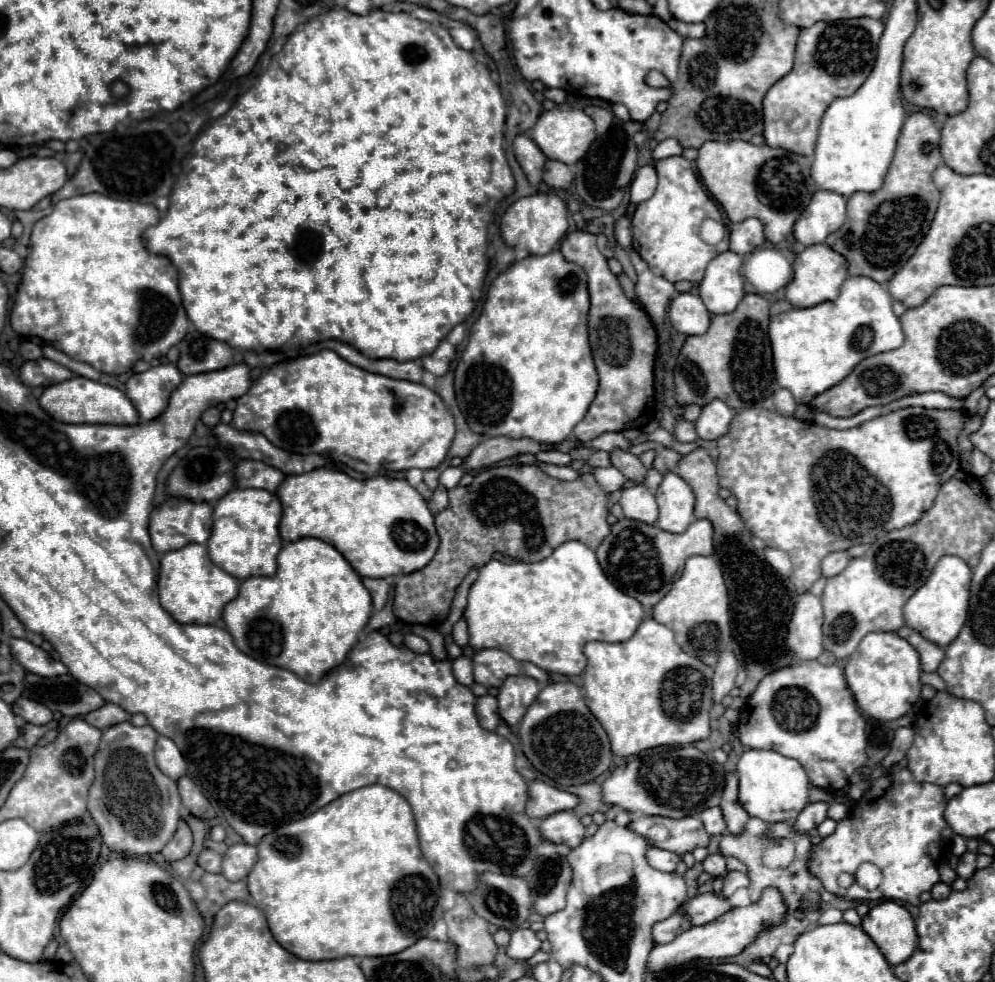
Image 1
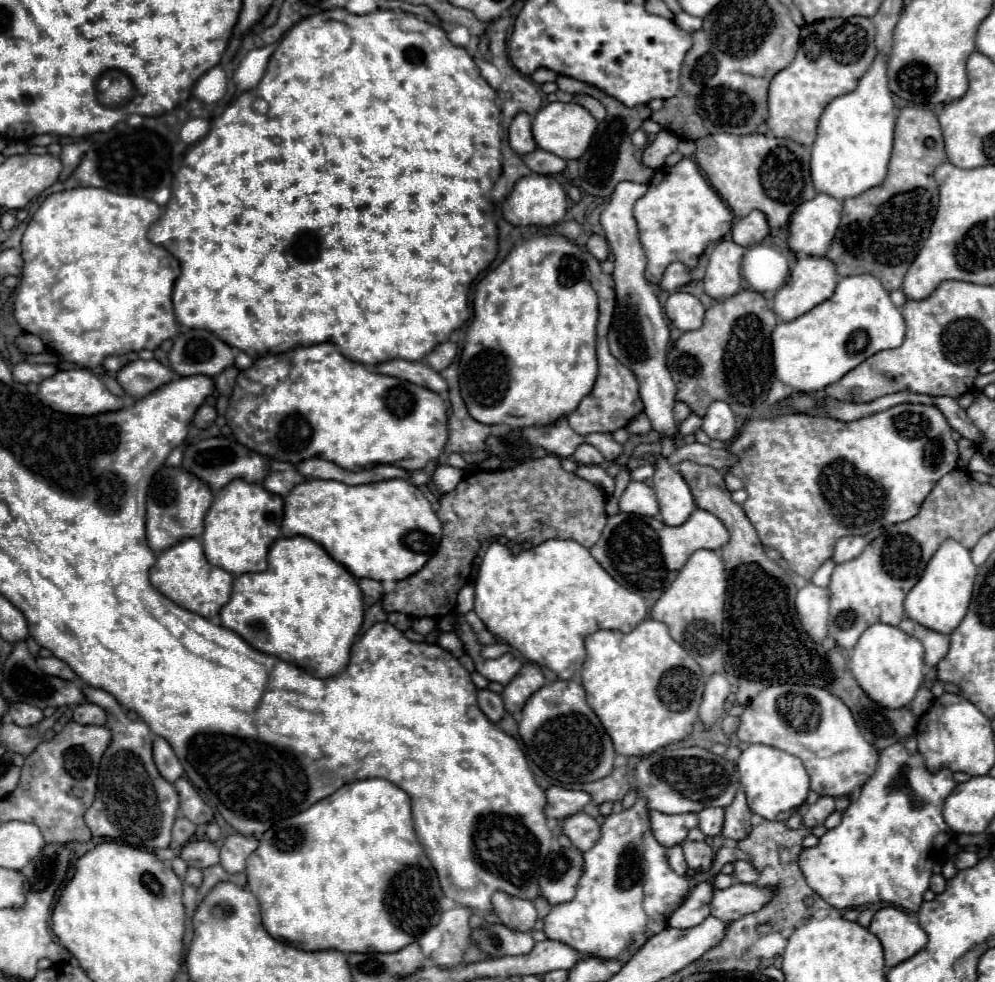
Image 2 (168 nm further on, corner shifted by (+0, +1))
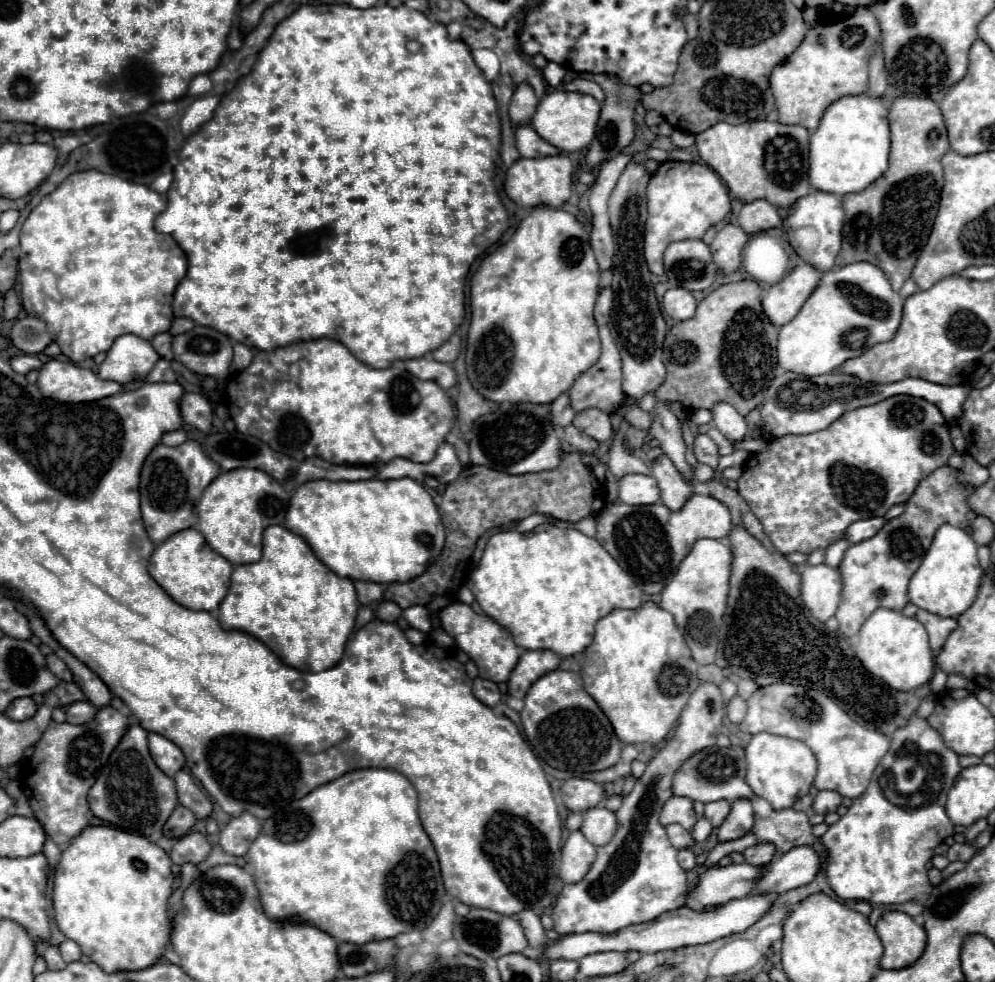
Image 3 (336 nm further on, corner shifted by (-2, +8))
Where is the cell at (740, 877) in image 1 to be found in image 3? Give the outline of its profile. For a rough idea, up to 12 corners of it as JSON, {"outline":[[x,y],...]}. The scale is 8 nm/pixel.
{"outline":[[771,843],[745,849],[745,863],[765,867],[775,857]]}

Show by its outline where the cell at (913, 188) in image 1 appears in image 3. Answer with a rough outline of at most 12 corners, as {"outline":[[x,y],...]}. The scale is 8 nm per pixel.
{"outline":[[939,107],[889,109],[889,169],[843,197],[837,267],[895,291],[931,233],[949,151]]}

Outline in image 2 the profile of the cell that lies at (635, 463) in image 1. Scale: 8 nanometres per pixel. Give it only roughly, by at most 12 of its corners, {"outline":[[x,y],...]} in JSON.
{"outline":[[587,434],[585,442],[595,446],[609,462],[623,452],[611,434]]}

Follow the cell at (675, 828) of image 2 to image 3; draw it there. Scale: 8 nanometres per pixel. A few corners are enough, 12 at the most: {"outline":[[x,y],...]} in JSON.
{"outline":[[671,797],[661,811],[663,827],[679,823],[693,829],[693,801]]}

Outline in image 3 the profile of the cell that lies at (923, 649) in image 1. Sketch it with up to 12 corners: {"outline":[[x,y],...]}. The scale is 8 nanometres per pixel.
{"outline":[[909,603],[903,615],[919,619],[929,633],[933,651],[939,651],[957,627],[945,619]]}

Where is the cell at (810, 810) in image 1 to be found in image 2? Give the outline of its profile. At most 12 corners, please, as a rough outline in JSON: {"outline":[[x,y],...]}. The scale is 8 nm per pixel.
{"outline":[[819,798],[803,810],[803,824],[821,826],[835,810],[835,800]]}

